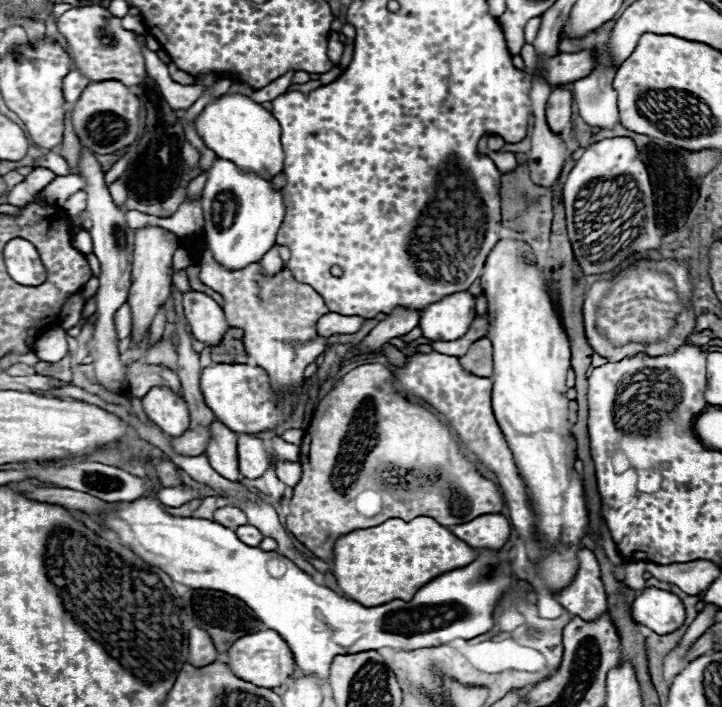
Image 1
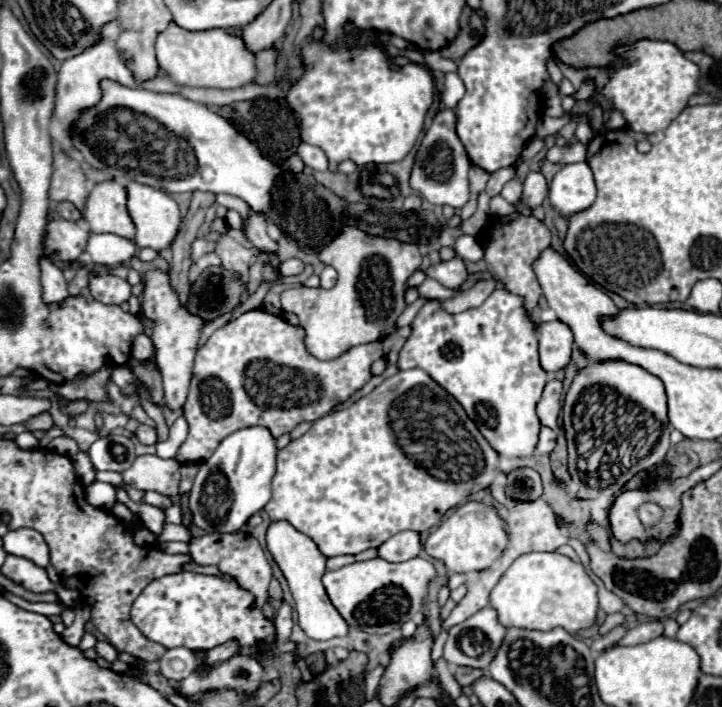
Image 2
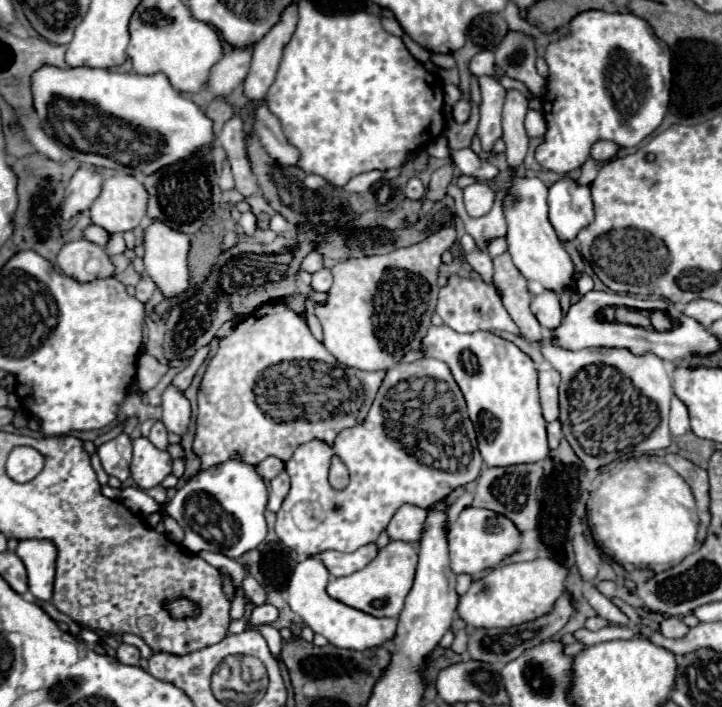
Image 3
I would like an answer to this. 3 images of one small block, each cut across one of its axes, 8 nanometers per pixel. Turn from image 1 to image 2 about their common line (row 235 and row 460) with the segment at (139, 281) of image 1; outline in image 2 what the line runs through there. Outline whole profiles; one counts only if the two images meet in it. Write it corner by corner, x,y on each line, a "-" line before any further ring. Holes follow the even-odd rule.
138,456
134,464
122,472
126,486
138,490
154,490
180,504
180,464
176,460
162,460
158,456

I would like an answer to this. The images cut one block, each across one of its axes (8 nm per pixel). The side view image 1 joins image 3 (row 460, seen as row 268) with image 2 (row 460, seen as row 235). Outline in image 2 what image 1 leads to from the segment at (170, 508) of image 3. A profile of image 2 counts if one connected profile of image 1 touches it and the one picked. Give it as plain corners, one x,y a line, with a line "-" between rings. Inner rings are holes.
250,426
226,436
214,454
200,464
190,490
192,522
206,532
238,532
246,520
270,500
270,484
276,474
276,438
264,426

